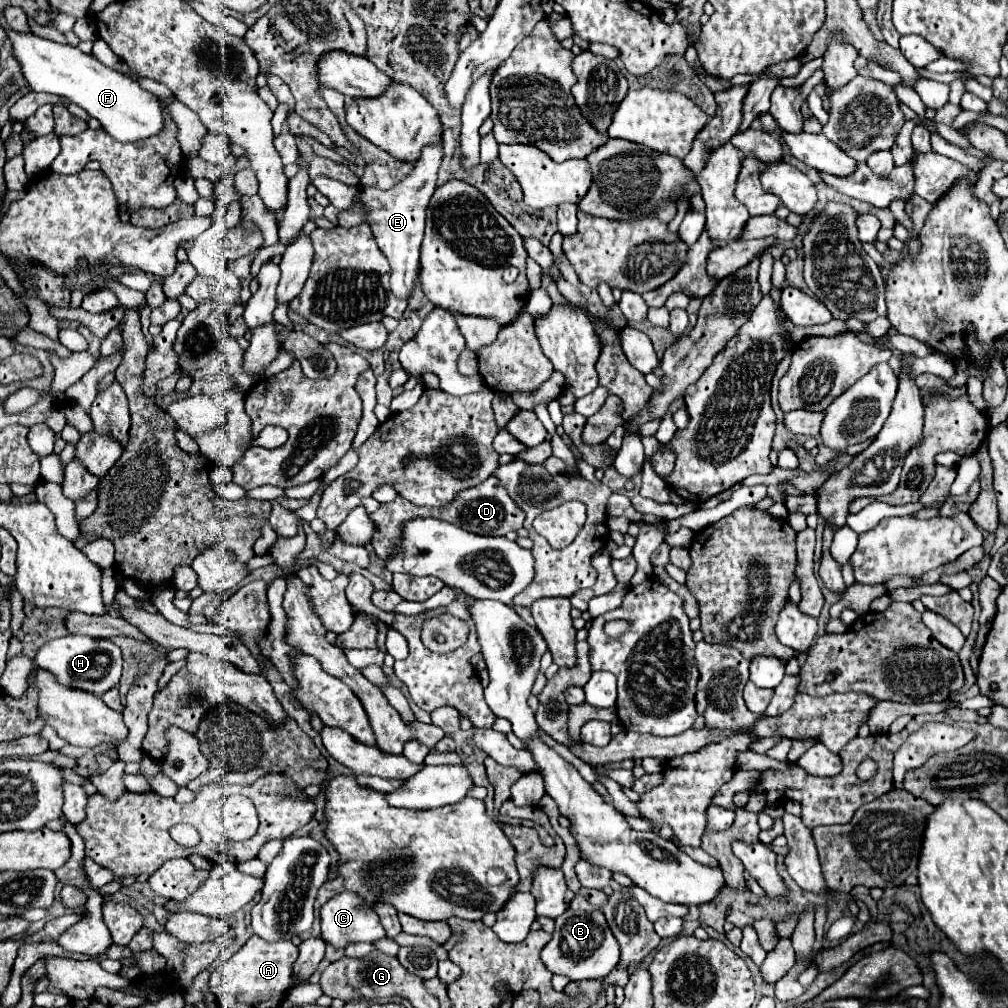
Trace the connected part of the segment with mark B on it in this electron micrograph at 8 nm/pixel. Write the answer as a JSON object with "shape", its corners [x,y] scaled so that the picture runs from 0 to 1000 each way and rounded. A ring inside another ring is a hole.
{"shape":[[[562,902],[552,912],[552,922],[548,934],[538,941],[538,953],[548,965],[556,965],[565,969],[567,973],[579,971],[599,971],[615,951],[615,938],[595,902],[589,904],[569,904]]]}

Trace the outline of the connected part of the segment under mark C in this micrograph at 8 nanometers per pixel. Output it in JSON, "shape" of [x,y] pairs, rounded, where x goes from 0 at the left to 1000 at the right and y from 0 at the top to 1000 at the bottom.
{"shape":[[[337,886],[317,904],[319,932],[331,939],[343,939],[351,934],[373,934],[383,930],[373,904],[355,886]]]}

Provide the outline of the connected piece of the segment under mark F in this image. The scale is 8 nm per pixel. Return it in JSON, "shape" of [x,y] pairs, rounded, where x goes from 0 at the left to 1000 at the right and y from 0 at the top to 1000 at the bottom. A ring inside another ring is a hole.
{"shape":[[[8,31],[14,45],[14,55],[22,64],[22,72],[32,90],[54,92],[69,98],[89,116],[97,118],[101,128],[117,140],[139,140],[153,136],[163,128],[159,100],[149,90],[143,90],[133,78],[101,64],[95,57],[81,53],[77,47],[60,45],[38,35]]]}

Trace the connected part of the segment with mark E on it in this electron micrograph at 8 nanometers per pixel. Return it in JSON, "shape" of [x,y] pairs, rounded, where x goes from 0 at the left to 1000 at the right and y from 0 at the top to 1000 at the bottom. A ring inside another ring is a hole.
{"shape":[[[427,144],[421,146],[419,156],[411,162],[409,172],[399,178],[393,186],[385,189],[377,189],[371,186],[347,186],[341,184],[333,178],[327,178],[323,174],[312,176],[310,184],[327,197],[327,201],[335,209],[343,209],[353,201],[359,201],[363,219],[369,227],[369,233],[377,245],[377,249],[383,253],[389,265],[387,281],[389,281],[389,291],[397,297],[405,297],[409,291],[409,281],[415,275],[415,257],[417,257],[417,239],[421,235],[421,221],[423,221],[423,205],[425,199],[433,188],[433,172],[438,162],[438,144]]]}

